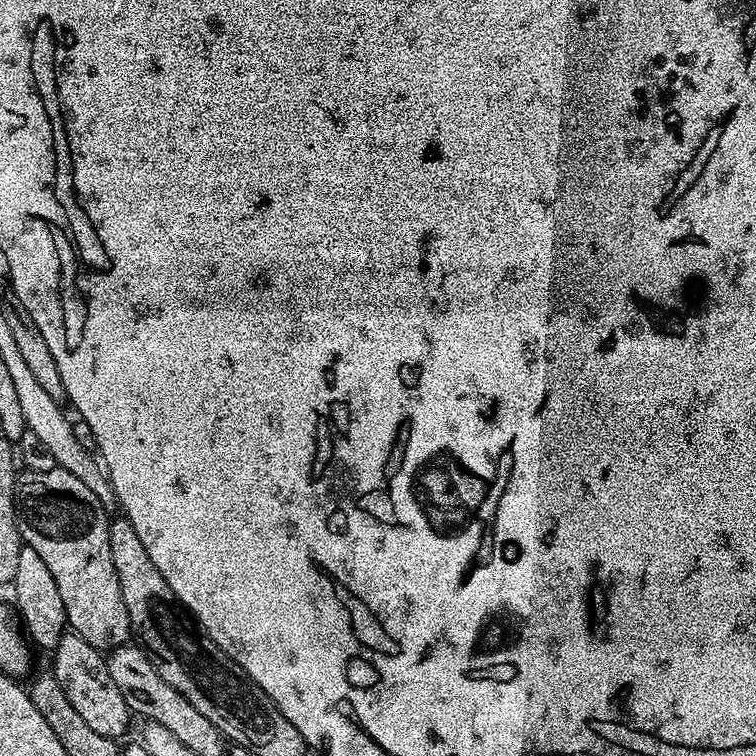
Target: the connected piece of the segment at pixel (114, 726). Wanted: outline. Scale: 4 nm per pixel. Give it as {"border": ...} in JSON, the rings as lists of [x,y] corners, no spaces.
{"border":[[[68,630],[65,631],[51,656],[51,675],[62,686],[70,706],[78,710],[78,715],[86,721],[86,726],[91,726],[95,732],[106,738],[119,741],[120,735],[128,728],[130,713],[126,706],[124,692],[118,690],[114,678],[110,678],[105,653],[101,649],[90,646],[90,642],[86,642],[86,638],[82,638],[77,632]]]}

